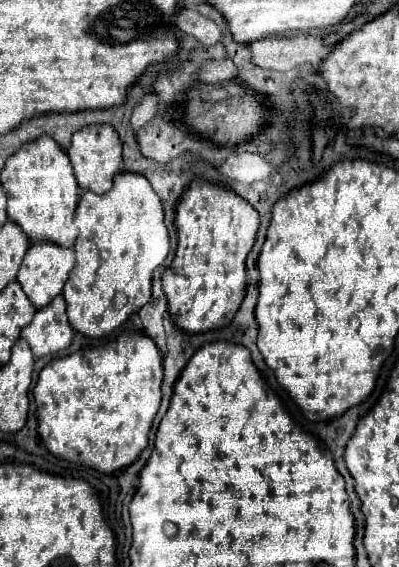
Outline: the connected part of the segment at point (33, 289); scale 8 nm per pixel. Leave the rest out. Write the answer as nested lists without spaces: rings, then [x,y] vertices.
[[[33,242],[29,250],[25,252],[25,258],[21,262],[21,270],[17,274],[19,284],[23,286],[27,298],[33,302],[35,308],[43,308],[51,302],[53,296],[63,292],[63,286],[67,282],[67,276],[71,268],[75,266],[75,252],[73,248],[63,248],[53,242]]]

